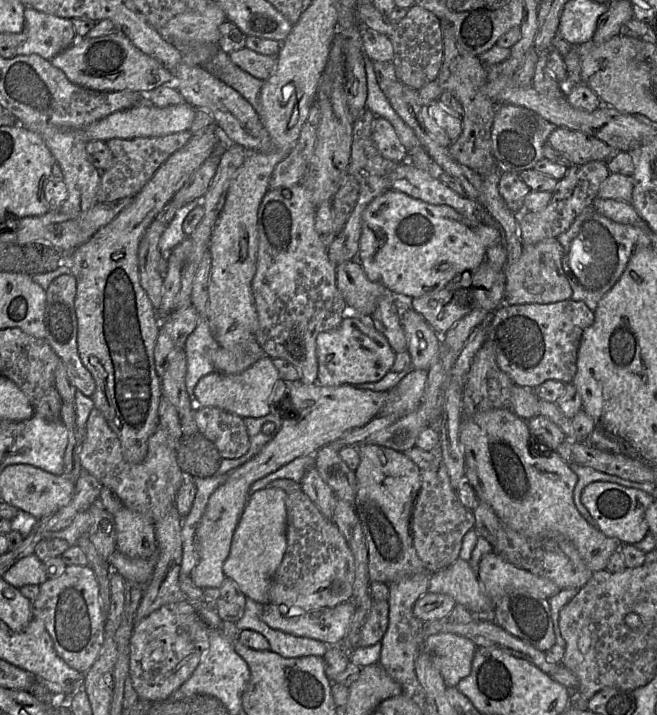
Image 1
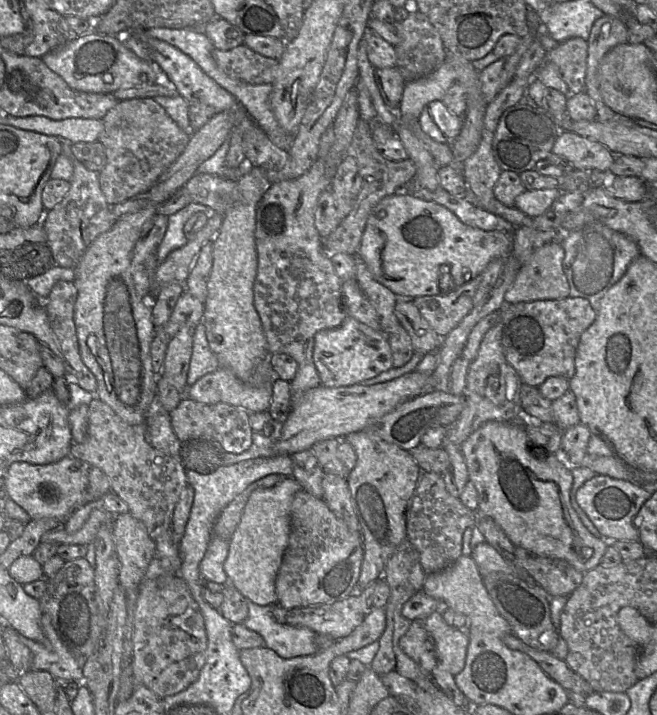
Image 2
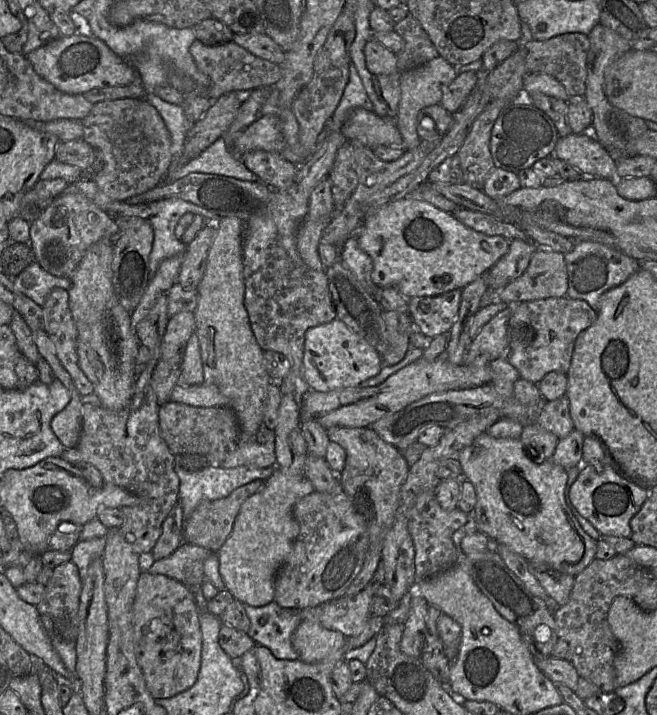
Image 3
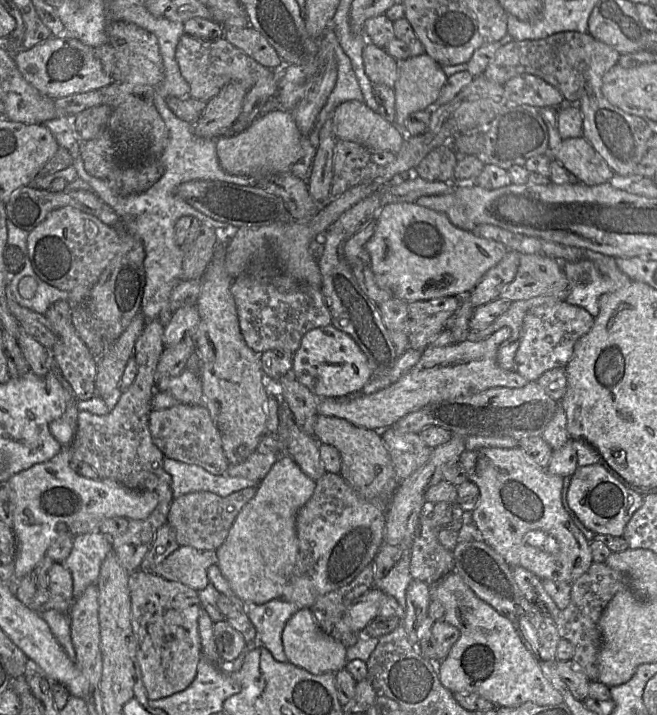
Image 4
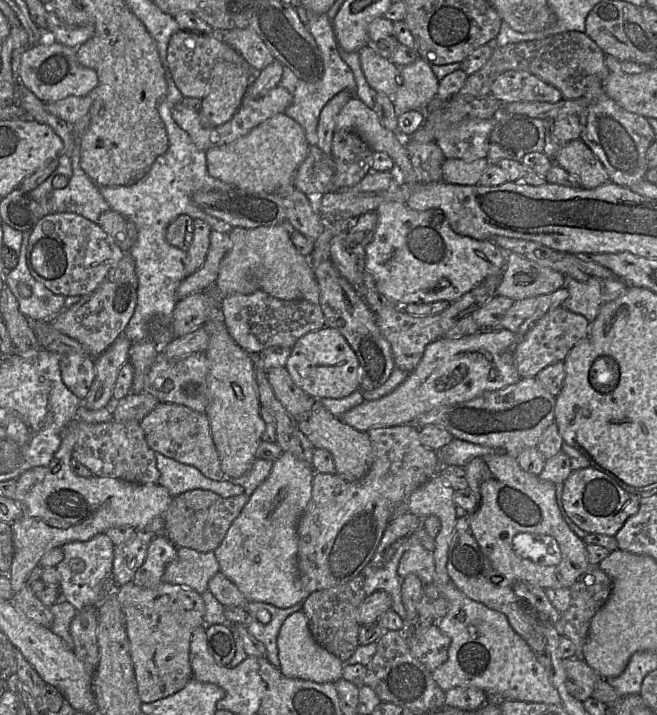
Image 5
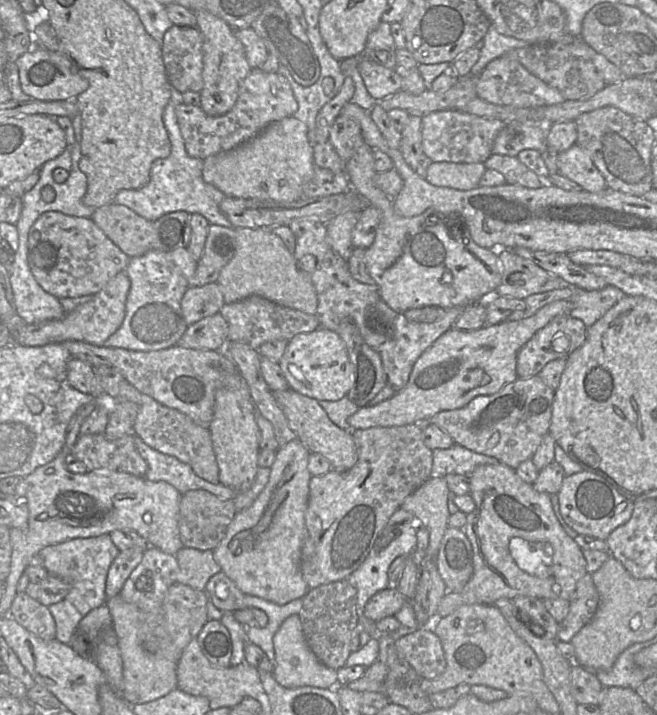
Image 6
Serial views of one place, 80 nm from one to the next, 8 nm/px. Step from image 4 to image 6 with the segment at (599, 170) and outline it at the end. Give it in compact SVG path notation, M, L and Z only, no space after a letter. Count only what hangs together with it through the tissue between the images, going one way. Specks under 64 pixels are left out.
M577 143L559 153L558 173L574 181L587 192L598 193L606 188L603 175L589 154Z

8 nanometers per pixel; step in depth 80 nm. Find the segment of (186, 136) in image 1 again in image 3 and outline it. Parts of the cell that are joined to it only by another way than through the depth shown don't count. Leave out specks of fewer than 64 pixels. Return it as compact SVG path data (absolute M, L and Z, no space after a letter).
M125 98L94 104L94 107L90 113L81 121L83 124L84 132L82 140L85 140L97 151L96 164L94 169L92 169L94 173L91 173L90 177L95 181L98 189L108 198L114 201L126 201L131 197L137 196L154 188L163 181L172 162L172 154L170 150L171 136L159 112L147 101L146 98Z

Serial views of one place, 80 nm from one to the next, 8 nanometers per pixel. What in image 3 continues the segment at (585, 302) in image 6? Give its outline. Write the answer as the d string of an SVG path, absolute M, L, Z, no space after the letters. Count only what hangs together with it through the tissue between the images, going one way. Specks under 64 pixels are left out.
M575 241L574 248L564 255L568 276L566 297L584 300L597 313L602 294L624 283L640 268L640 262L636 259L614 247L593 241Z

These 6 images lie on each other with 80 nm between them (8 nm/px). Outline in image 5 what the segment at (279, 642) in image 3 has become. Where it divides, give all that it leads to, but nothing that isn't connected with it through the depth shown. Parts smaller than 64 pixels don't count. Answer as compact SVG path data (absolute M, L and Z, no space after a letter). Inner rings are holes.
M248 601L245 607L249 613L248 622L237 623L245 625L248 631L264 644L267 660L277 668L280 665L277 647L277 637L280 628L289 615L302 609L302 605L303 602L298 602L291 607L279 608L265 602ZM261 609L266 609L271 615L270 621L267 624L261 623L255 617L255 614Z

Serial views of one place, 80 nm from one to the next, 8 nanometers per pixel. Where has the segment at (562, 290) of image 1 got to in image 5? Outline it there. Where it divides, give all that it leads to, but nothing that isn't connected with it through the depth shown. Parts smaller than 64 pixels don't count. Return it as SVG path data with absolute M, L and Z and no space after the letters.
M506 252L506 260L496 295L519 301L550 294L565 287L563 274L541 266L514 252Z

